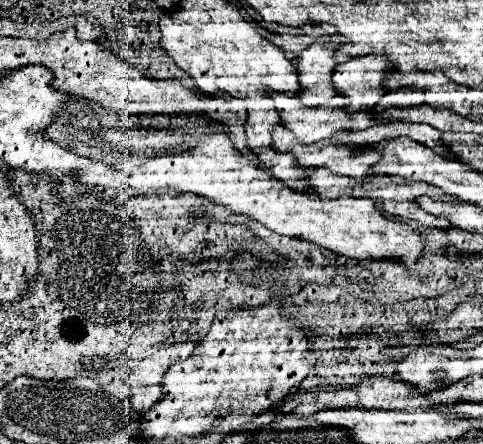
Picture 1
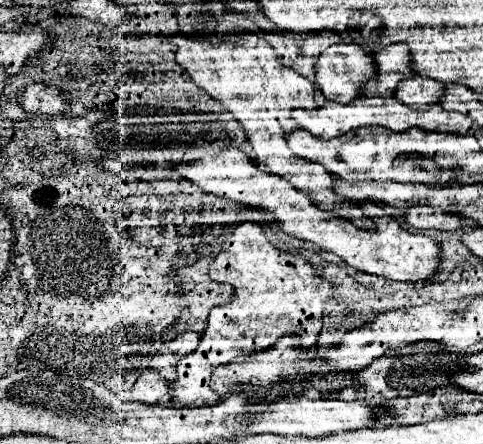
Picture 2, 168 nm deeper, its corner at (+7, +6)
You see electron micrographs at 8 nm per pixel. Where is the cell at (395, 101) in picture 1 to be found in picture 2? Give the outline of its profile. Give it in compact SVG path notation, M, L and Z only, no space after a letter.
M411 77L407 81L403 81L395 93L395 97L399 101L403 101L407 107L419 109L423 105L433 105L439 103L441 97L445 93L445 85L437 83L433 79L427 77Z

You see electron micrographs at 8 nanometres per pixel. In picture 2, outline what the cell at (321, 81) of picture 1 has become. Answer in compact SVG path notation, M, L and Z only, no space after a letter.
M337 43L331 45L323 55L317 57L317 85L321 89L321 95L327 101L337 101L337 103L351 103L353 99L363 95L365 81L373 77L373 53L361 45L355 43Z

